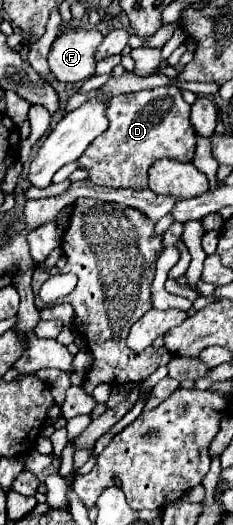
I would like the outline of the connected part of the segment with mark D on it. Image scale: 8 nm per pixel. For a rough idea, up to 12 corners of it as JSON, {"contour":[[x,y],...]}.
{"contour":[[177,86],[115,96],[79,158],[89,180],[147,188],[159,158],[191,162]]}

